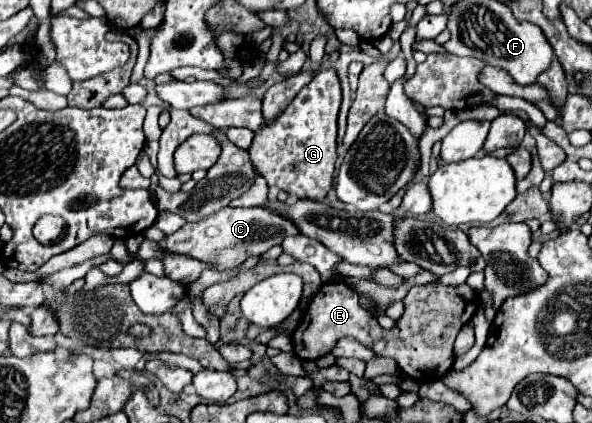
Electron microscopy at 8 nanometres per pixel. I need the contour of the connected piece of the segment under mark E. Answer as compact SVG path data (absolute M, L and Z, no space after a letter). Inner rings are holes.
M344 281L324 283L316 297L312 299L308 311L302 317L302 323L292 333L292 345L298 359L316 361L336 347L336 341L342 337L354 337L364 347L370 347L380 357L392 357L400 369L424 383L442 379L450 365L454 363L454 339L464 323L472 319L480 307L480 297L468 285L444 287L444 285L418 285L408 291L404 297L404 315L398 319L398 325L390 331L382 329L378 321L360 307L358 295Z

